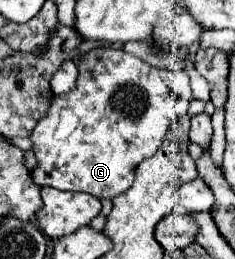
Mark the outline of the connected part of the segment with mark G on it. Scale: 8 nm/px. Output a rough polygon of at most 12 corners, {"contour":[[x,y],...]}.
{"contour":[[82,57],[30,139],[36,183],[120,195],[188,113],[190,77]]}

